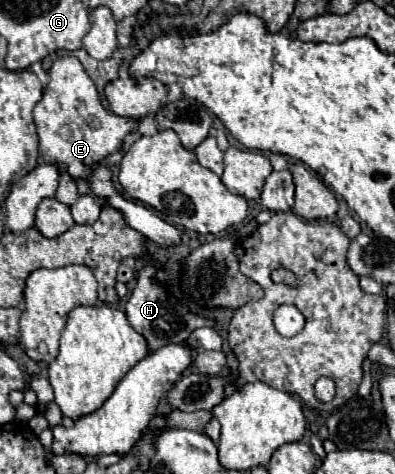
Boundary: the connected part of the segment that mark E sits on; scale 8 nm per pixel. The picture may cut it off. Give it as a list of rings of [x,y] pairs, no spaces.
[[[74,56],[58,58],[50,68],[48,78],[46,92],[34,106],[34,124],[40,138],[40,158],[46,164],[64,164],[72,180],[88,178],[96,164],[120,150],[128,134],[136,134],[138,120],[110,114],[102,106],[94,82]]]

